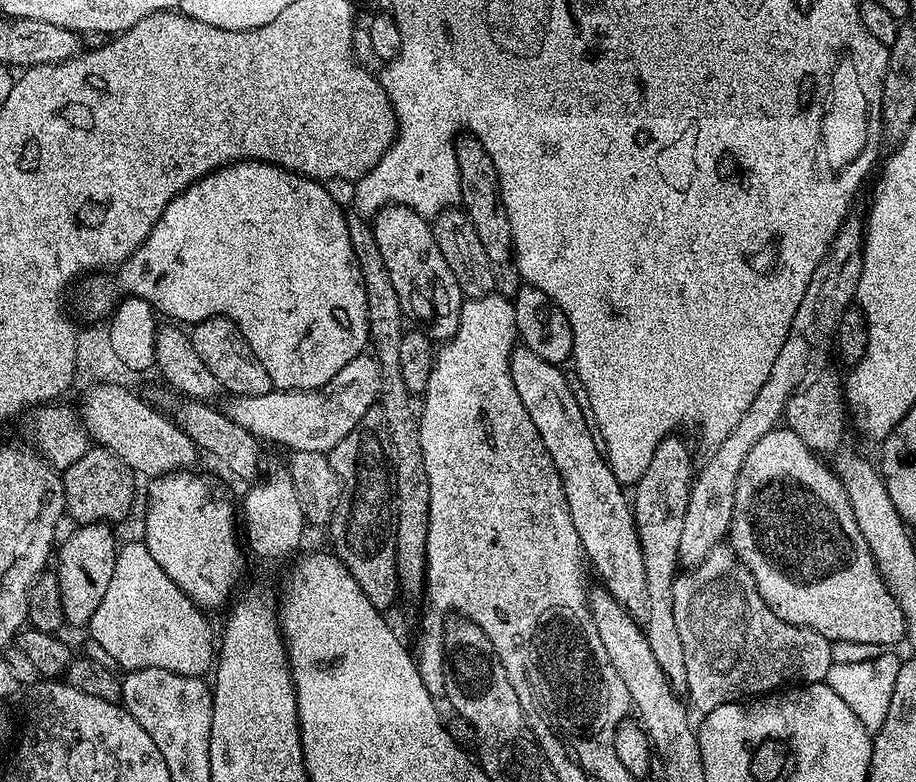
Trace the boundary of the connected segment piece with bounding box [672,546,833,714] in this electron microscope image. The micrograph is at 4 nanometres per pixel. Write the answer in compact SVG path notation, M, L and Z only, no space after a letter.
M719 546L713 549L700 565L677 575L675 582L672 584L672 605L674 606L674 623L678 625L678 635L682 638L682 654L686 654L686 686L688 687L686 696L690 704L690 699L692 699L693 705L691 704L691 707L693 709L696 707L700 714L707 714L710 710L718 710L718 706L723 704L734 704L747 701L749 698L760 698L765 694L775 693L785 686L803 686L827 681L828 671L833 663L832 641L827 640L825 636L814 630L778 618L778 614L774 614L774 610L770 610L770 606L766 606L762 594L758 594L750 570L746 570L746 566L737 558L731 547Z

